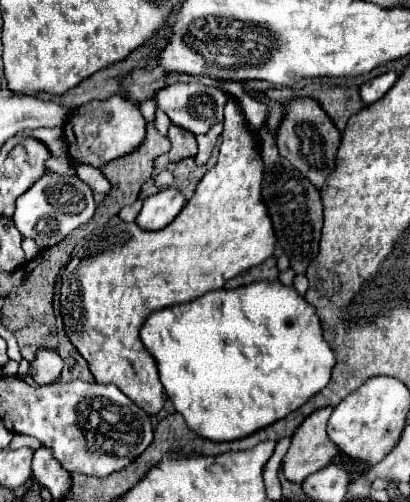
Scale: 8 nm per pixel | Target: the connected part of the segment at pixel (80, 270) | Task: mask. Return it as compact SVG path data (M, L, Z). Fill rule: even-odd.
M228 99L218 163L204 175L194 197L184 205L180 215L168 227L160 231L146 231L136 223L124 221L118 225L108 225L102 231L96 231L92 239L76 251L62 273L60 313L70 343L86 359L96 383L114 383L126 397L130 397L150 415L156 415L164 407L166 393L160 383L154 357L140 339L140 329L148 315L176 303L192 301L202 293L222 289L224 281L254 265L260 265L274 253L276 237L266 205L260 197L262 159L254 137L248 133L242 119L244 115L236 101Z

